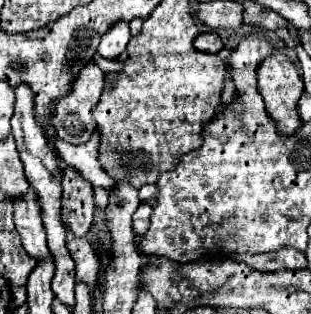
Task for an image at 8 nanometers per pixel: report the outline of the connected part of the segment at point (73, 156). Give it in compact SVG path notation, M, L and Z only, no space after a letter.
M98 132L82 146L66 146L66 142L62 142L60 138L54 138L56 150L60 154L60 158L72 166L74 170L78 170L78 174L90 182L94 188L100 186L104 190L112 190L114 180L110 180L110 176L106 176L106 172L102 172L98 160L96 160L96 150L98 150Z

